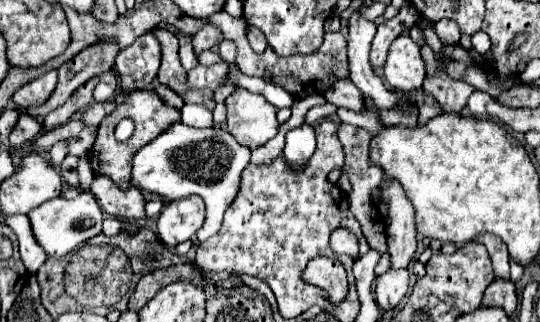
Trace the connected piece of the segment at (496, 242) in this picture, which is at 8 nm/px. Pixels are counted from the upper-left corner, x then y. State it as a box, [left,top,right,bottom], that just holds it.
[476,236,510,280]

